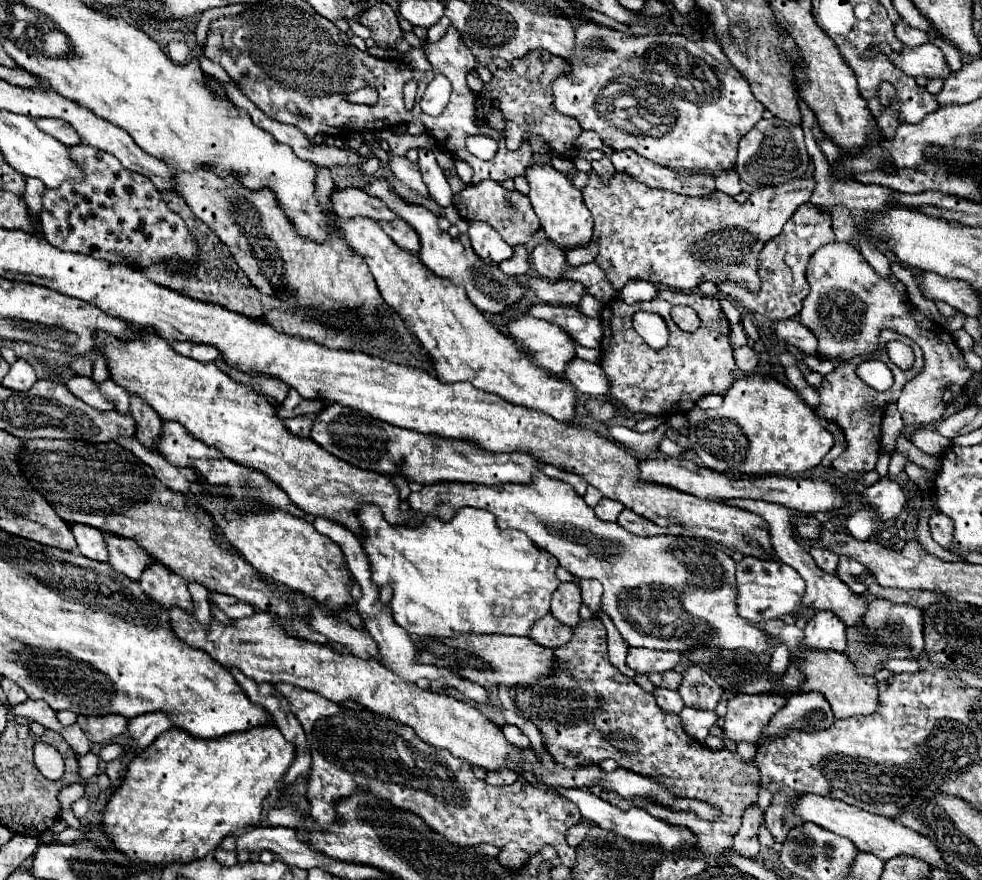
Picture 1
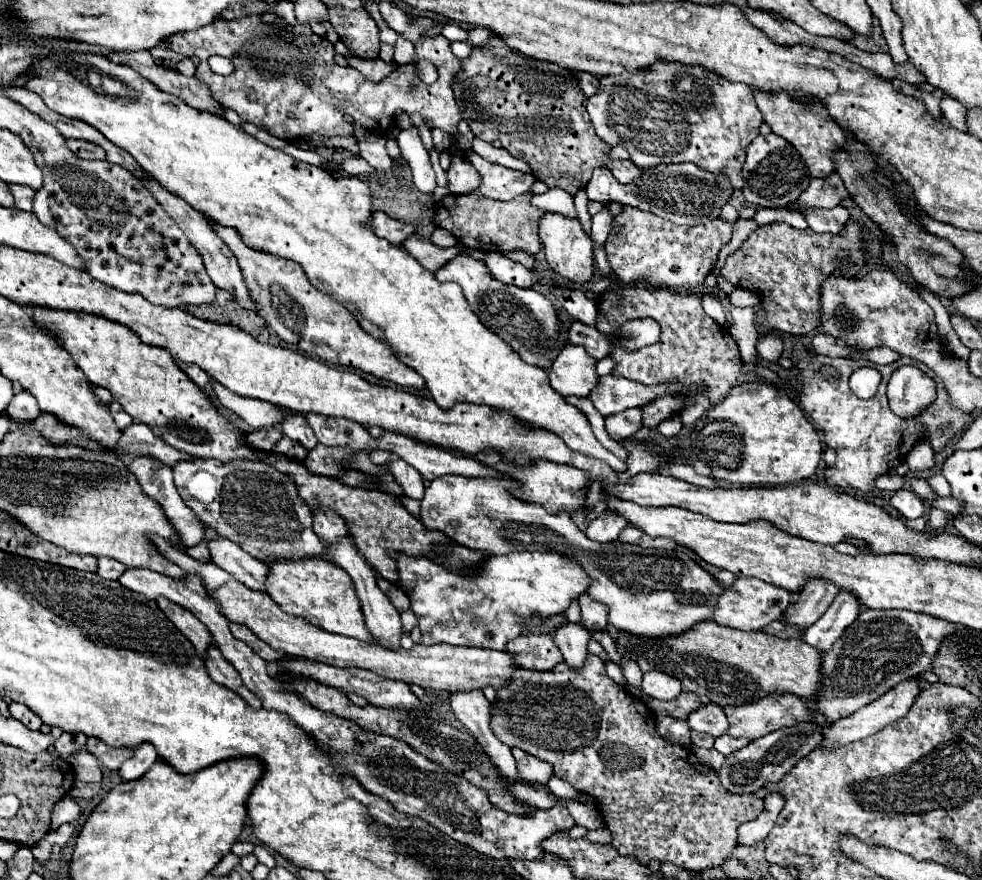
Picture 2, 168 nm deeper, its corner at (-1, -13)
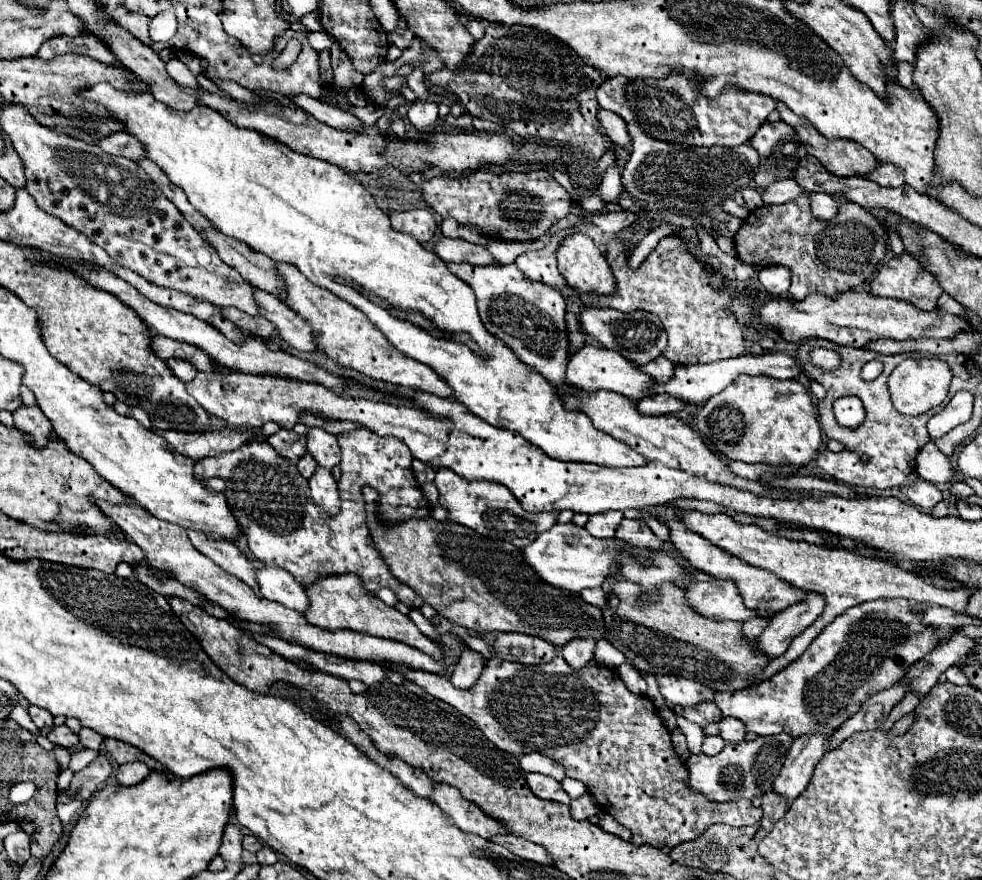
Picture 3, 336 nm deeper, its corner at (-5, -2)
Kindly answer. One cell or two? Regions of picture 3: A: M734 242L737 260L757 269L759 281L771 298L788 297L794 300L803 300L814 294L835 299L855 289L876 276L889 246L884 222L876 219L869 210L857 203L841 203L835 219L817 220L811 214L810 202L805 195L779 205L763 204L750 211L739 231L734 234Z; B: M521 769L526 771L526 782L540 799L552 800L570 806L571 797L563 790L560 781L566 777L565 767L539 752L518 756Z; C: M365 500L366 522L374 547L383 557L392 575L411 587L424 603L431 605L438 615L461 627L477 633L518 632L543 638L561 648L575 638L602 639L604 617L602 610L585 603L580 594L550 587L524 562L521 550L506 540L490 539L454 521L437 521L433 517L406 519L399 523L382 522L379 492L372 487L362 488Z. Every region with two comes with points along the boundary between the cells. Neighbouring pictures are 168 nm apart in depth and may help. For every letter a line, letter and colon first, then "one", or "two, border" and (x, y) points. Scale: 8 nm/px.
A: two, border (757, 269), (762, 266), (784, 266), (790, 273), (787, 296)
B: two, border (526, 772), (540, 772), (552, 776), (559, 781)
C: one

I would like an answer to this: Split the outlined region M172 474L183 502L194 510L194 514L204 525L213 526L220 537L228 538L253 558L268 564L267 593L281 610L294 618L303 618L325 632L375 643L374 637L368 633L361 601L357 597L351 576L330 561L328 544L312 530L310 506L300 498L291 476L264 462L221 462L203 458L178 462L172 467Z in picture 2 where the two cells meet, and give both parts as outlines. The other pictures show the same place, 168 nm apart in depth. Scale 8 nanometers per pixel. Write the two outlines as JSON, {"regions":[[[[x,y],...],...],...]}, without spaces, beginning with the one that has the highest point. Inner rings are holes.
{"regions":[[[[196,458],[172,467],[174,484],[186,506],[204,525],[213,526],[247,554],[264,564],[304,558],[329,558],[328,544],[312,530],[310,506],[298,494],[291,476],[257,461],[221,462]]],[[[304,558],[268,563],[267,593],[281,610],[294,618],[303,618],[313,626],[340,636],[375,643],[368,633],[361,601],[353,580],[343,568],[330,559]]]]}

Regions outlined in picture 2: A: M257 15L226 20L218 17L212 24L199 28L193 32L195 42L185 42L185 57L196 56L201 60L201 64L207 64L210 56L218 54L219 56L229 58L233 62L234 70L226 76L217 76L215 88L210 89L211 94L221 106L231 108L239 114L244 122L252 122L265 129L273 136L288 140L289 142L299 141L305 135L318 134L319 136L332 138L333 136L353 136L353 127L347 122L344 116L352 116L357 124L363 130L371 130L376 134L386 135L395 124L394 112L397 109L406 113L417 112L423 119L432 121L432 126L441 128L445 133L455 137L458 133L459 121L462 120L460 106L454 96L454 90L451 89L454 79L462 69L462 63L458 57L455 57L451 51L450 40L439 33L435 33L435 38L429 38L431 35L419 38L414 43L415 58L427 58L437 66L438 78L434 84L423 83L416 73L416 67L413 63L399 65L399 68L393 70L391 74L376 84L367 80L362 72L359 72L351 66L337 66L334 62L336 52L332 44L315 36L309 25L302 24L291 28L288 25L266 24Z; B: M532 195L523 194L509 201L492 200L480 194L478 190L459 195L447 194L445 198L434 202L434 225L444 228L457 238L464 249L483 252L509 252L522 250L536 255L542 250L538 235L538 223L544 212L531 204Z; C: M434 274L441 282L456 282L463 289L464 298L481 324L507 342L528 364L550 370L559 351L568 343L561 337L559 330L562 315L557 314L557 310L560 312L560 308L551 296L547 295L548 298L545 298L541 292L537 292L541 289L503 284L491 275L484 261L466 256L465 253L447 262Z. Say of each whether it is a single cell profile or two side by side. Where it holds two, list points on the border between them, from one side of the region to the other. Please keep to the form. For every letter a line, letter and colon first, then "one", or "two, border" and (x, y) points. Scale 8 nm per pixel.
A: one
B: one
C: one

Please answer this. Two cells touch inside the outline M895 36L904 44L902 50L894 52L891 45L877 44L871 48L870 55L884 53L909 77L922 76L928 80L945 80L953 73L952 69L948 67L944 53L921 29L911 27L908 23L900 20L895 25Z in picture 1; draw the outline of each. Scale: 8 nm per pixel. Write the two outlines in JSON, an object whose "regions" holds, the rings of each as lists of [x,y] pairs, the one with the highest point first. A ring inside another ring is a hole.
{"regions":[[[[900,20],[895,25],[895,36],[898,37],[905,47],[918,47],[923,45],[923,43],[929,43],[932,38],[928,34],[921,31],[921,29],[916,29],[908,25],[908,23]]],[[[932,41],[914,48],[904,46],[899,52],[894,52],[891,45],[877,44],[871,48],[869,53],[873,55],[879,52],[888,56],[894,65],[897,65],[909,77],[922,76],[928,80],[945,80],[953,73],[948,67],[944,53]]]]}

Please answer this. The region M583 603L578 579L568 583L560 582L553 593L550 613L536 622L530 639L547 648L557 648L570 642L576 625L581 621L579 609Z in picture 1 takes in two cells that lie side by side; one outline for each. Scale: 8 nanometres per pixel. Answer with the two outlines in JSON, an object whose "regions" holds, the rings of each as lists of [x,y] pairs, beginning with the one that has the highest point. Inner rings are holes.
{"regions":[[[[578,579],[568,583],[560,582],[553,593],[550,614],[568,627],[575,628],[581,621],[579,609],[583,603]]],[[[548,613],[533,625],[527,636],[530,636],[530,639],[534,640],[538,645],[557,648],[570,642],[571,637],[574,636],[574,631],[575,628],[558,622],[554,615]]]]}

